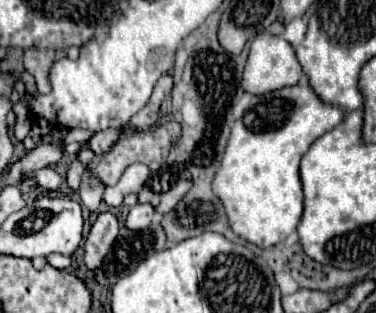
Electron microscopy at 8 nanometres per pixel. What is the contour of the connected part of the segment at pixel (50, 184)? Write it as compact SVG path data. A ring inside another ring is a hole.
M50 167L38 169L38 171L34 173L34 177L36 177L38 185L40 185L44 191L56 191L56 189L62 185L62 177L60 177L54 169L50 169Z

